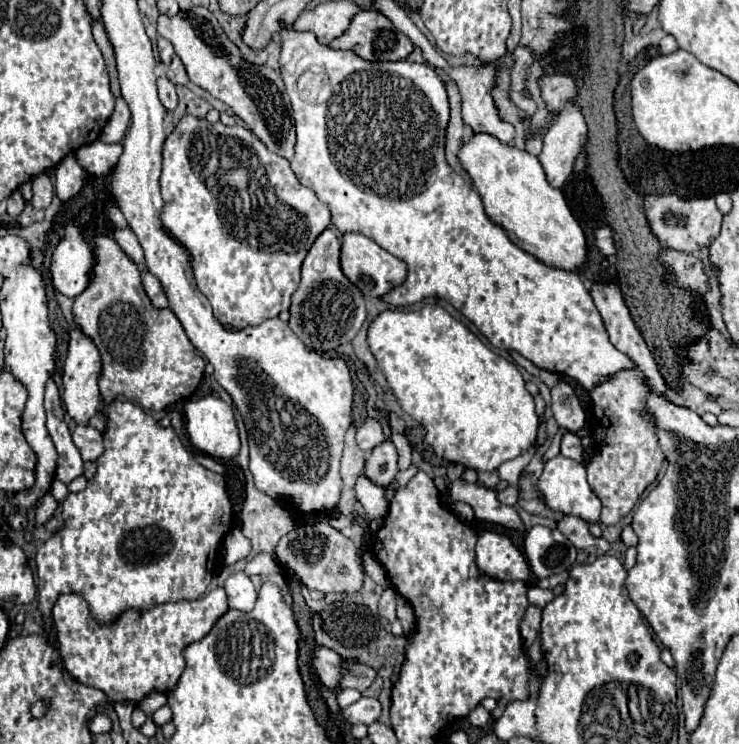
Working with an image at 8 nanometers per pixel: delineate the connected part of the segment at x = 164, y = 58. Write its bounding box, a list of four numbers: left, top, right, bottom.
[159,38,173,66]

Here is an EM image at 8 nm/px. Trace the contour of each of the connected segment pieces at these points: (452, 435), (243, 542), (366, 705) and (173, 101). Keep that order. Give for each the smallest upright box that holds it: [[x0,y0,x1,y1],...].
[[367,304,539,472],[225,528,251,564],[343,698,381,724],[159,78,177,110]]

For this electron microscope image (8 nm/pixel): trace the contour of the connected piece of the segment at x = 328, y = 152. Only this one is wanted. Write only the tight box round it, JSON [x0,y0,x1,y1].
[279,24,633,392]

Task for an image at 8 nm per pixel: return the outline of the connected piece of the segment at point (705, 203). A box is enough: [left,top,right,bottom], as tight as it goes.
[643,194,721,252]

